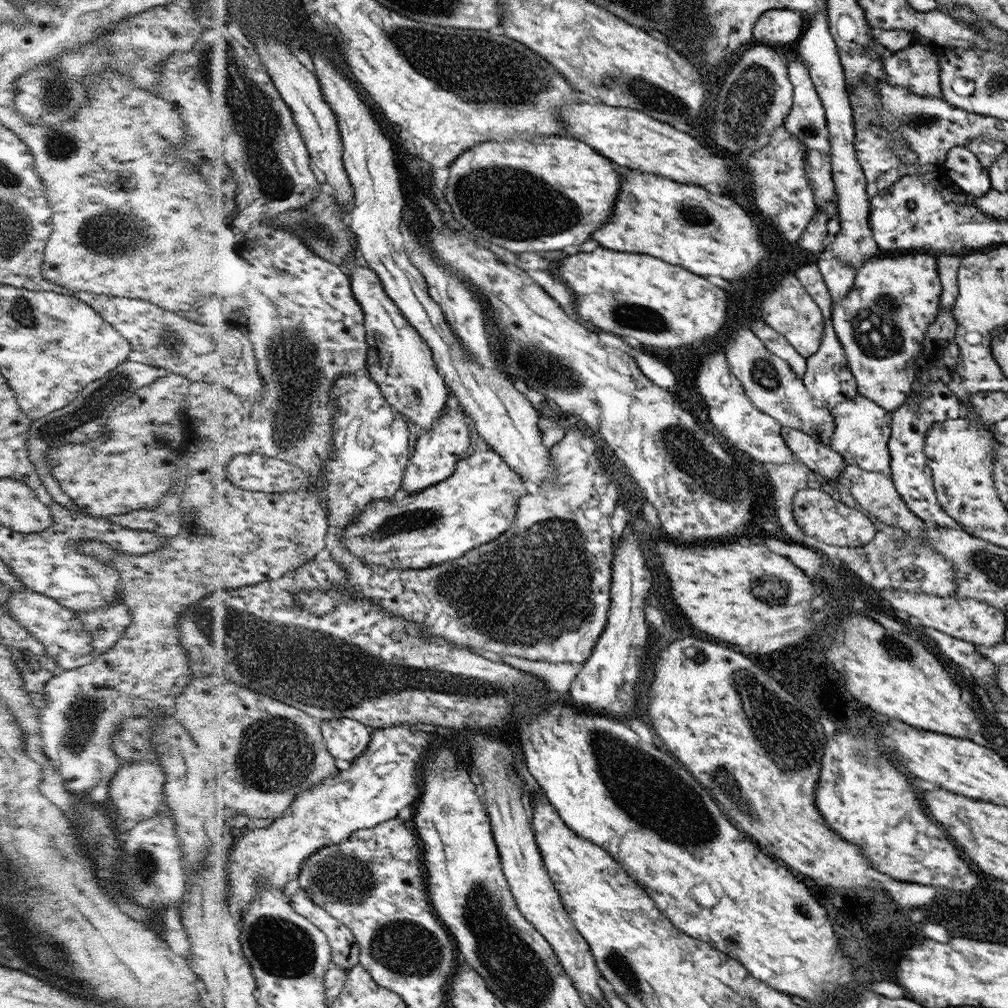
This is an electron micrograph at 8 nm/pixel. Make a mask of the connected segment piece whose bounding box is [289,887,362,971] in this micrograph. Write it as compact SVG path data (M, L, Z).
M300 887L299 893L290 896L289 899L299 913L314 921L329 936L333 945L334 965L347 971L360 965L362 949L354 931L347 924L334 918L325 908L313 902L308 891L303 887Z

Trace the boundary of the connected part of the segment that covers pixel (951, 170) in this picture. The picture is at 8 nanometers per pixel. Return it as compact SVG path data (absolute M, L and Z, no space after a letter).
M955 147L945 160L947 179L953 181L967 194L979 197L992 189L989 170L984 169L966 147Z

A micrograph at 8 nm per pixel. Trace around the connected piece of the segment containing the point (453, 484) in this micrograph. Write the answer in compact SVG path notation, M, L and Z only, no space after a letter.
M491 447L485 451L475 450L458 463L457 471L440 484L426 488L425 491L408 495L400 494L394 498L374 501L367 511L360 513L345 530L345 543L348 548L363 558L368 564L383 564L388 568L410 570L411 568L430 568L454 559L461 559L473 548L497 539L511 527L517 514L517 502L526 493L526 487L518 472Z

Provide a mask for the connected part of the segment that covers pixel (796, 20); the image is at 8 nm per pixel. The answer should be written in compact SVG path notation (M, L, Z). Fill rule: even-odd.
M770 9L757 20L753 28L753 41L757 45L774 46L796 42L807 23L804 14L797 10Z

